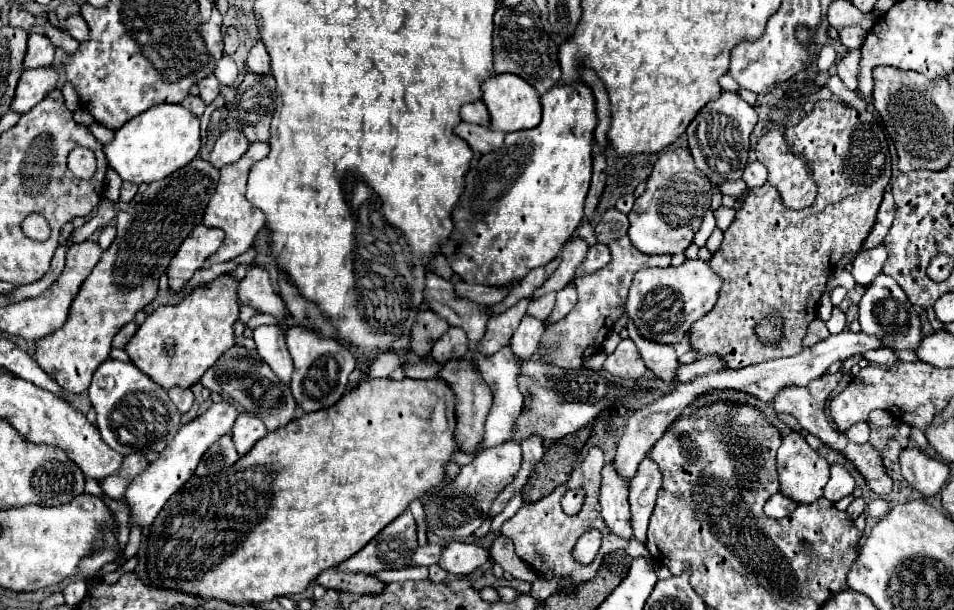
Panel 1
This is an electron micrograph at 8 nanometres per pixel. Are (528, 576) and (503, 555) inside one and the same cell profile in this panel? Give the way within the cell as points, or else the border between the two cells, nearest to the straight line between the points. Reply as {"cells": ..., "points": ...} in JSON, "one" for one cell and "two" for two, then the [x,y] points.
{"cells":"one","points":[[516,565]]}

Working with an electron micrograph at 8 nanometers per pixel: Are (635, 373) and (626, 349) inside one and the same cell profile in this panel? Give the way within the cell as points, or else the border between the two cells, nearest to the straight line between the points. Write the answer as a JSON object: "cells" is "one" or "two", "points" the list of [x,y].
{"cells":"one","points":[[631,361]]}

